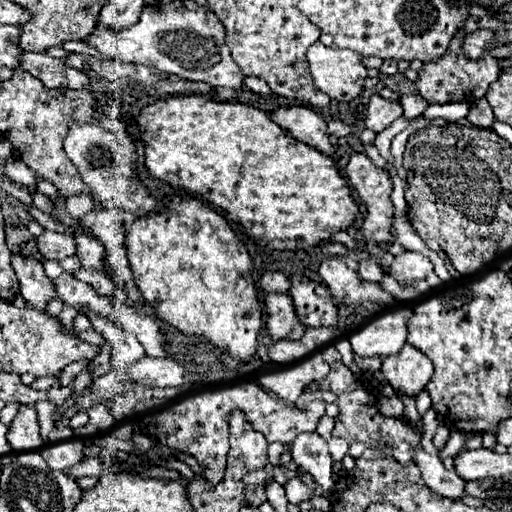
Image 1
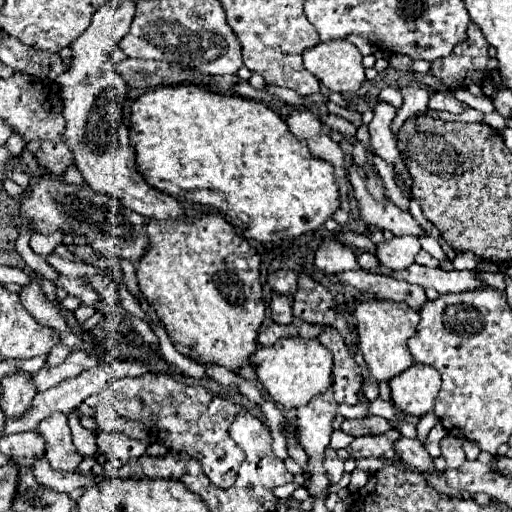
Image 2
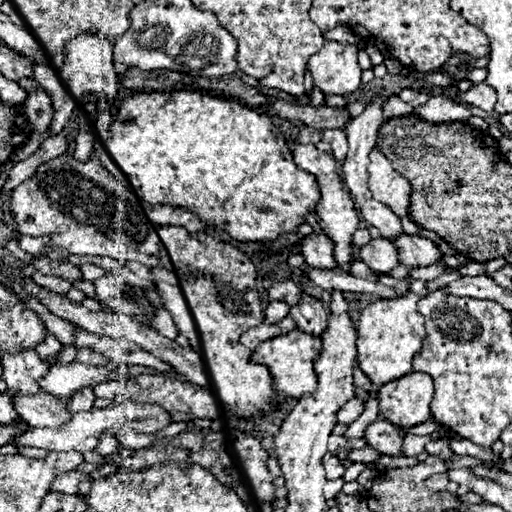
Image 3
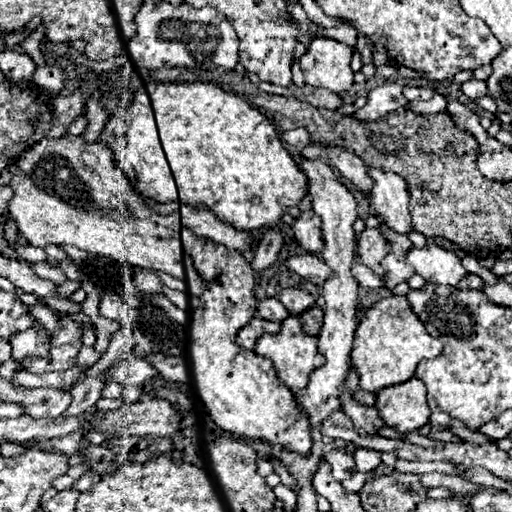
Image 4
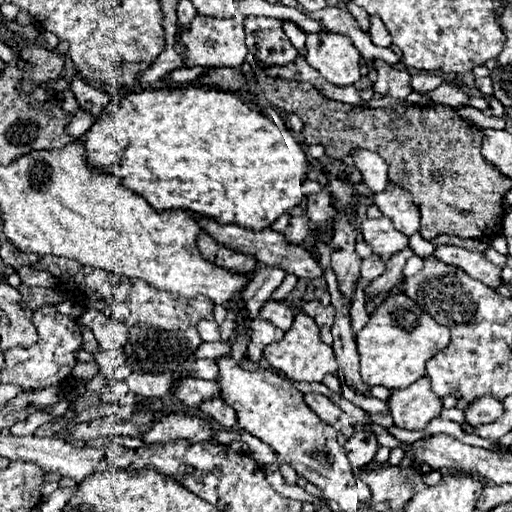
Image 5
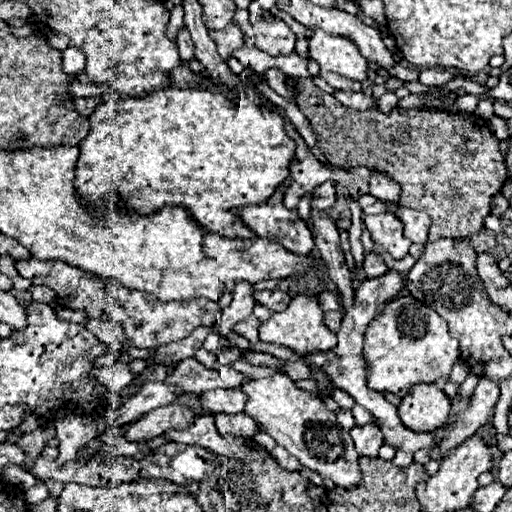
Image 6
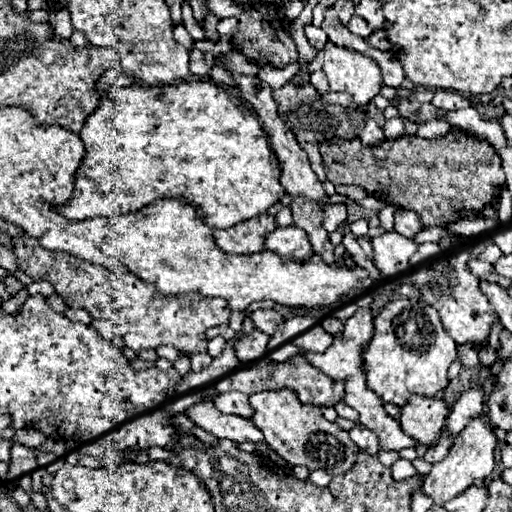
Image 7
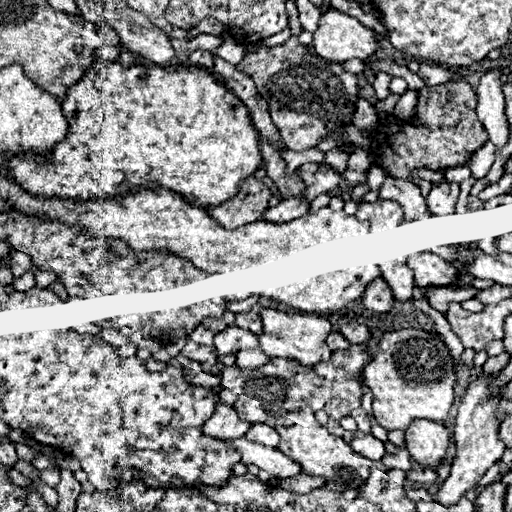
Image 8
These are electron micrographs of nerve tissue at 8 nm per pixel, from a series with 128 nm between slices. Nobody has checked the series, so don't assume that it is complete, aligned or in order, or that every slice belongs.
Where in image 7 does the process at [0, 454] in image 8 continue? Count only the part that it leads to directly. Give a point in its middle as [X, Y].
[3, 453]

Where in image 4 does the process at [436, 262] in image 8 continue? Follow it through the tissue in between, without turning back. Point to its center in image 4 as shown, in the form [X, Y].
[390, 198]

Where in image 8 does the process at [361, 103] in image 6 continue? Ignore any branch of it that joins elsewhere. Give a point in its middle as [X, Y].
[367, 119]

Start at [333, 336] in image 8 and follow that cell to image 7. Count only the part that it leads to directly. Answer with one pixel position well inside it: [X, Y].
[332, 326]

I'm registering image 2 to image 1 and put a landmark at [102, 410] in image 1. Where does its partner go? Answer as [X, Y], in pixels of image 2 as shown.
[96, 396]

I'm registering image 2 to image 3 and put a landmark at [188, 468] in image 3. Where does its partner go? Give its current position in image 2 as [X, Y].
[171, 477]

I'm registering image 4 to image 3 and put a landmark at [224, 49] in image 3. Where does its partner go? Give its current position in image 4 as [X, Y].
[226, 46]

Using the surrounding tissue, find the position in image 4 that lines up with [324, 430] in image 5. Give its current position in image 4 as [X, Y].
[312, 425]

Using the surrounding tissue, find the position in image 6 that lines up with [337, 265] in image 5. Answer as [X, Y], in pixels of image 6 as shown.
[339, 262]

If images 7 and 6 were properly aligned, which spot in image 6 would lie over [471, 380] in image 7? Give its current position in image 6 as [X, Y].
[477, 380]

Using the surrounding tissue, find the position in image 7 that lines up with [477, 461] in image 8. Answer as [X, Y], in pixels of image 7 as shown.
[480, 445]

